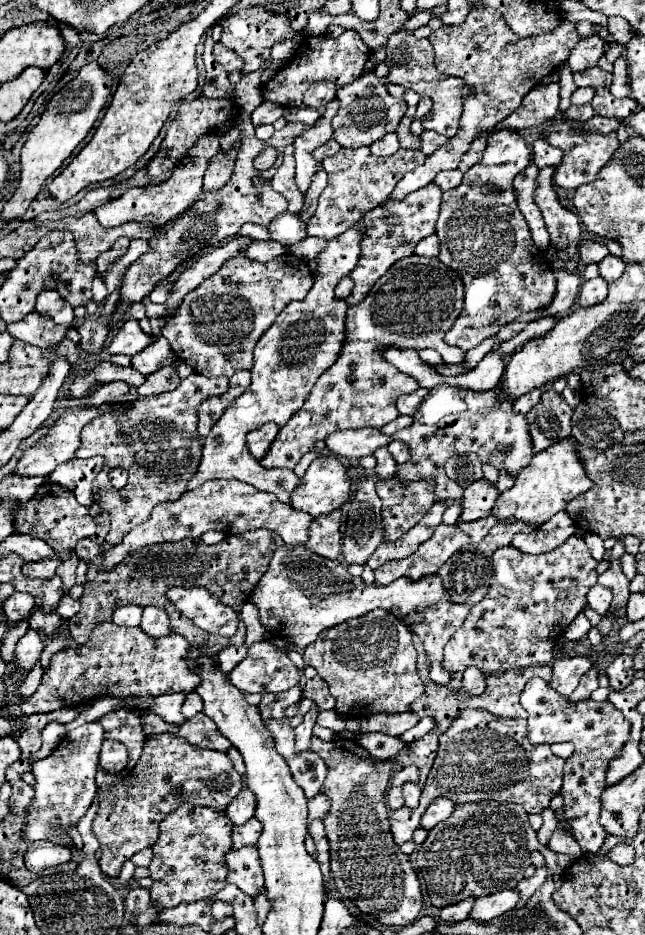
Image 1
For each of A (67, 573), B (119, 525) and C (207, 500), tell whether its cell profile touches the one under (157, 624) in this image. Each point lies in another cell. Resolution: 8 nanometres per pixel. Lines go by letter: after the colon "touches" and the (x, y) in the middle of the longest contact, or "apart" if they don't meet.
A: apart
B: apart
C: apart

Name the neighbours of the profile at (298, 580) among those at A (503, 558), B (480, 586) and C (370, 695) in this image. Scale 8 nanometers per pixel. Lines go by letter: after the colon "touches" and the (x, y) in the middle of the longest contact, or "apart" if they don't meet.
A: touches (449, 639)
B: touches (449, 594)
C: touches (362, 615)

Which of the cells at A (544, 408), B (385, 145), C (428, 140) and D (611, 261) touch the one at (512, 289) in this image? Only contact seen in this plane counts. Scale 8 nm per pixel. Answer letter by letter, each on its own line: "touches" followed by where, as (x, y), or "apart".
A: apart
B: apart
C: apart
D: apart

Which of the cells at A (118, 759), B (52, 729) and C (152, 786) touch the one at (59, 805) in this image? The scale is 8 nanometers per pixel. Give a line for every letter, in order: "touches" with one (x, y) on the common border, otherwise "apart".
A: touches (99, 752)
B: touches (59, 742)
C: touches (95, 779)

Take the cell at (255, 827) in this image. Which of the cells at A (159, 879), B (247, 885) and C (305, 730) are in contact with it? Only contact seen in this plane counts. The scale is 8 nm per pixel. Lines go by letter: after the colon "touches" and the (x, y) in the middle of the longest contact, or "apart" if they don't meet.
A: touches (231, 837)
B: touches (243, 847)
C: apart

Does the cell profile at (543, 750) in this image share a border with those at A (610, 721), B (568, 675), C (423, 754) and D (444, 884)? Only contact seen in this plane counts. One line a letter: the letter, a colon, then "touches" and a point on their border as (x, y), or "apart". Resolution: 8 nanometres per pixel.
A: touches (527, 738)
B: apart
C: touches (428, 773)
D: touches (497, 801)

